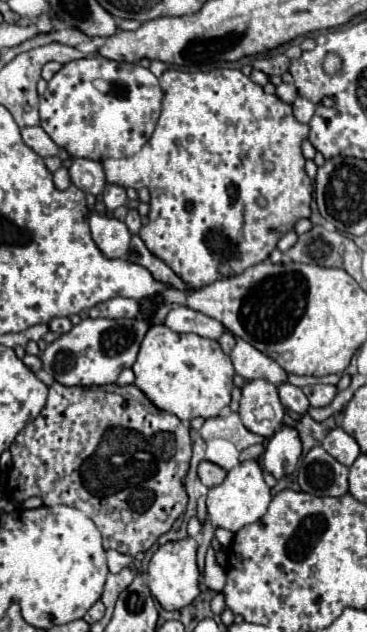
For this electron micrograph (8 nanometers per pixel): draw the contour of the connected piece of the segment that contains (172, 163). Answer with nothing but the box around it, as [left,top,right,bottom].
[103,69,313,289]

